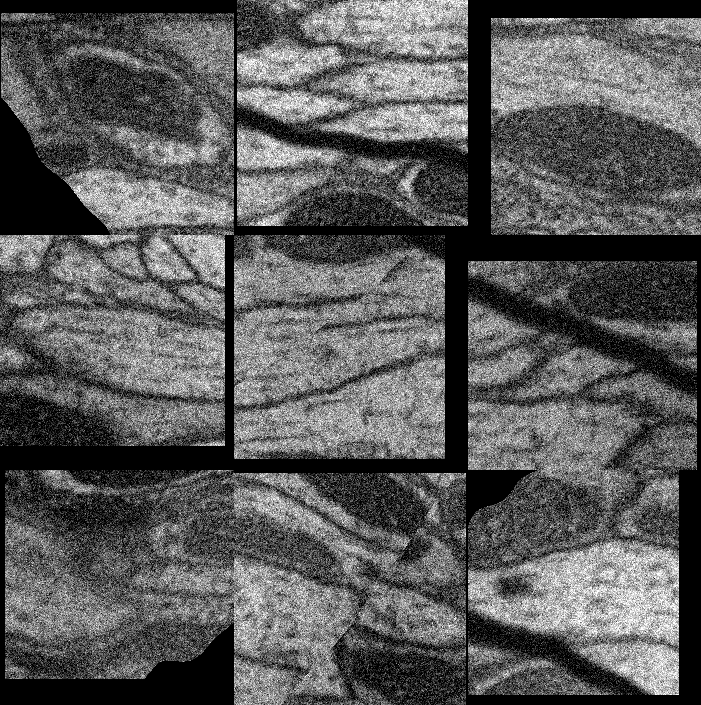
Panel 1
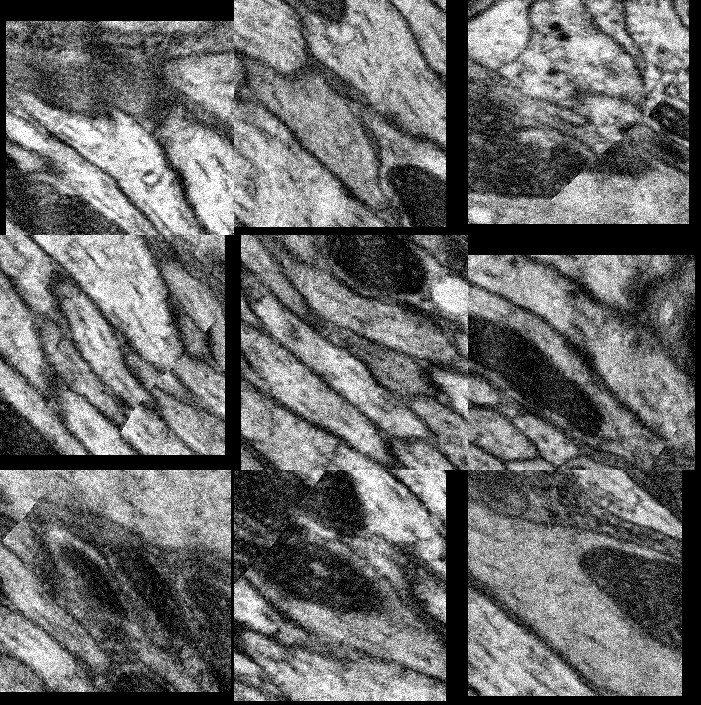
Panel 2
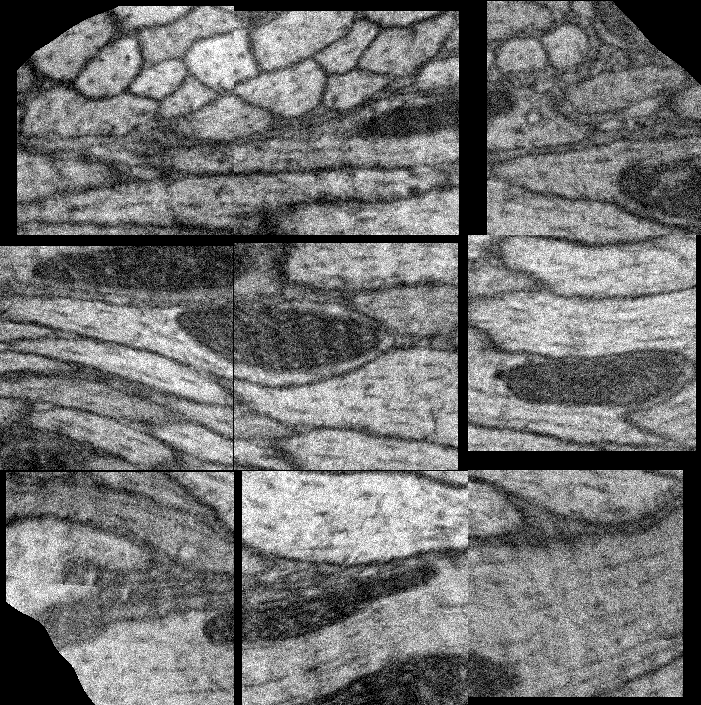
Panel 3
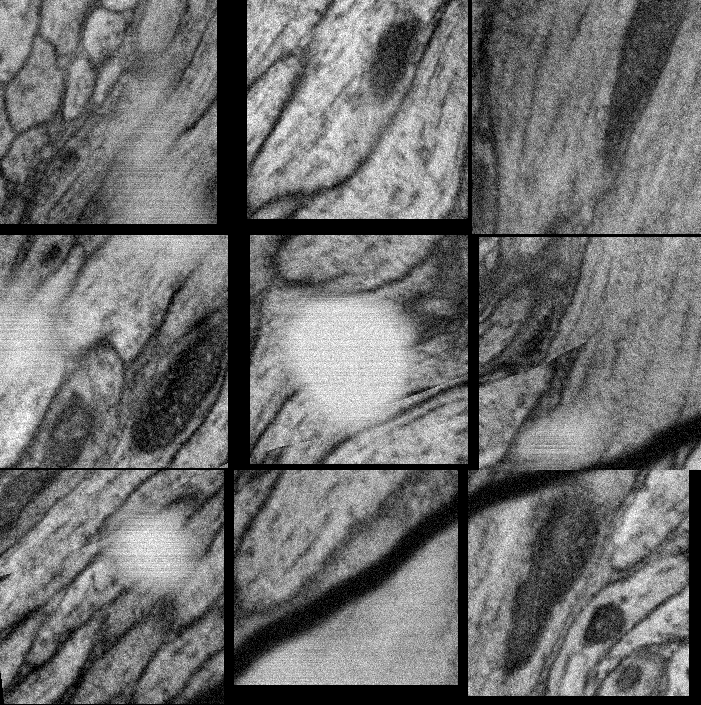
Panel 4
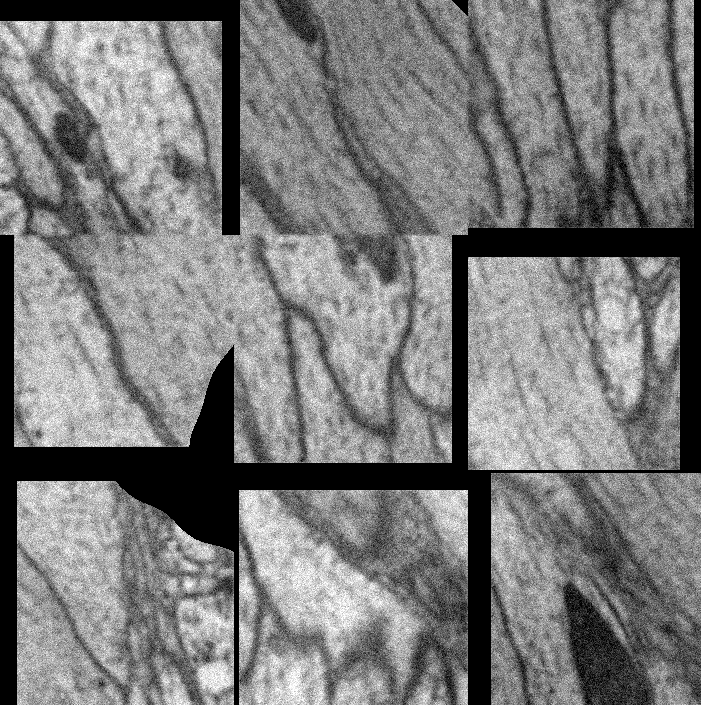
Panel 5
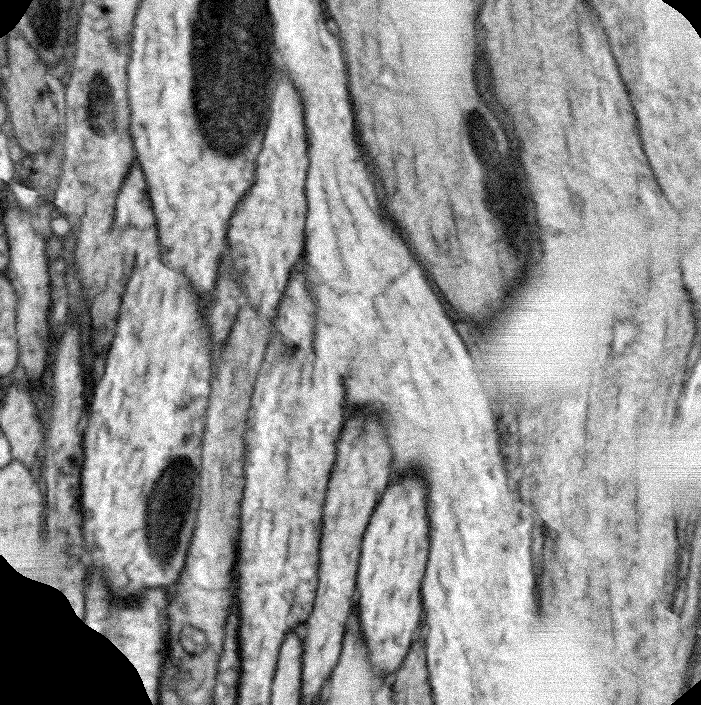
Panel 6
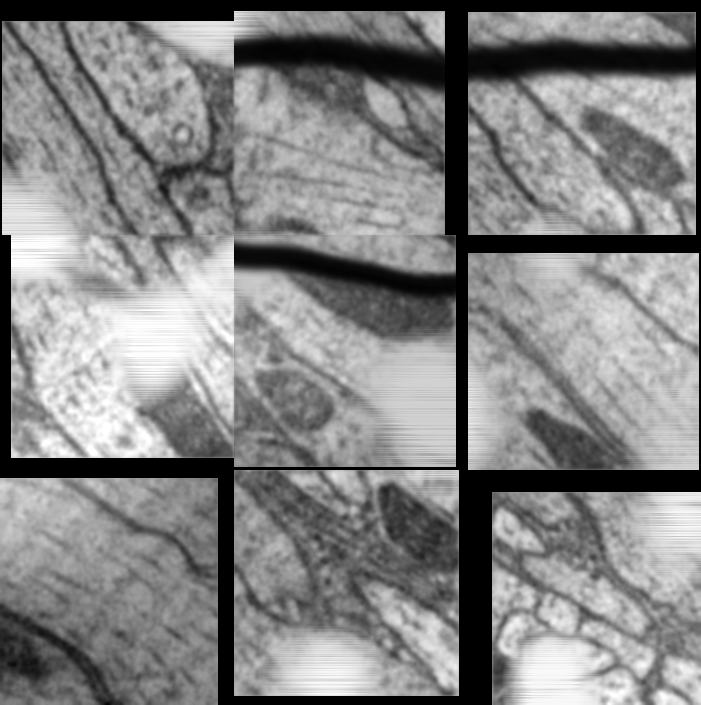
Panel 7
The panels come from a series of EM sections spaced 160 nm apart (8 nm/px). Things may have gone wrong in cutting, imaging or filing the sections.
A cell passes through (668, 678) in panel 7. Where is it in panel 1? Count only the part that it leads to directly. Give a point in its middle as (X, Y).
(124, 258)

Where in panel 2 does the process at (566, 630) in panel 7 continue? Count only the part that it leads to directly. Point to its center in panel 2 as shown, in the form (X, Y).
(554, 448)

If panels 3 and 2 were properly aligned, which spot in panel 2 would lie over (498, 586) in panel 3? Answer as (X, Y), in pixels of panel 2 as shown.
(529, 595)

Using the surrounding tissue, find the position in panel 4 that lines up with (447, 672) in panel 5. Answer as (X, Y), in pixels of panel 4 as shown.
(436, 457)

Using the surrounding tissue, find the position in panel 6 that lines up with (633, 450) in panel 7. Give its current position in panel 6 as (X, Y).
(561, 226)

